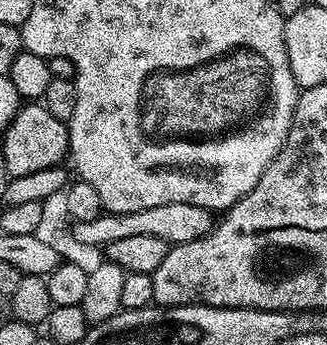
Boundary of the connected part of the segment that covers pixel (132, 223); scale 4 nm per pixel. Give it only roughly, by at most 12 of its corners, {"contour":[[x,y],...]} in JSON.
{"contour":[[157,204],[105,212],[70,228],[81,245],[106,248],[128,236],[171,246],[208,234],[212,211]]}

